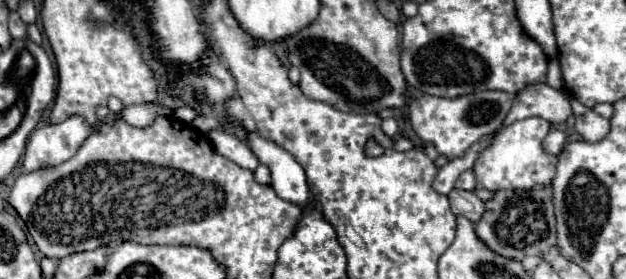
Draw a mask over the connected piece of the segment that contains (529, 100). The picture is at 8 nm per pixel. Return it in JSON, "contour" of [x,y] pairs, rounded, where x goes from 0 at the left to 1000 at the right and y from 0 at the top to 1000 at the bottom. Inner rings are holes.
{"contour":[[[871,297],[848,305],[835,333],[826,333],[816,405],[810,405],[804,455],[816,448],[816,434],[832,434],[835,419],[867,419],[880,448],[903,441],[915,412],[909,341],[896,319],[883,319]]]}

